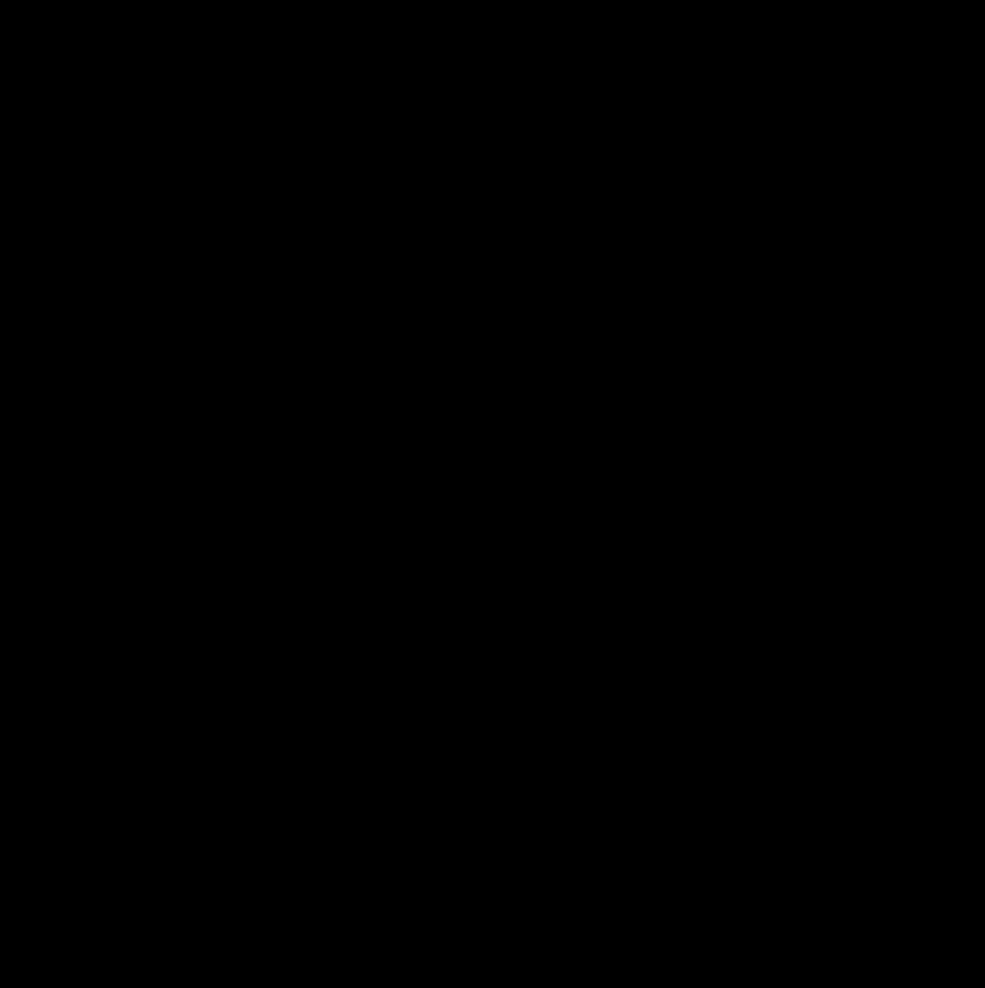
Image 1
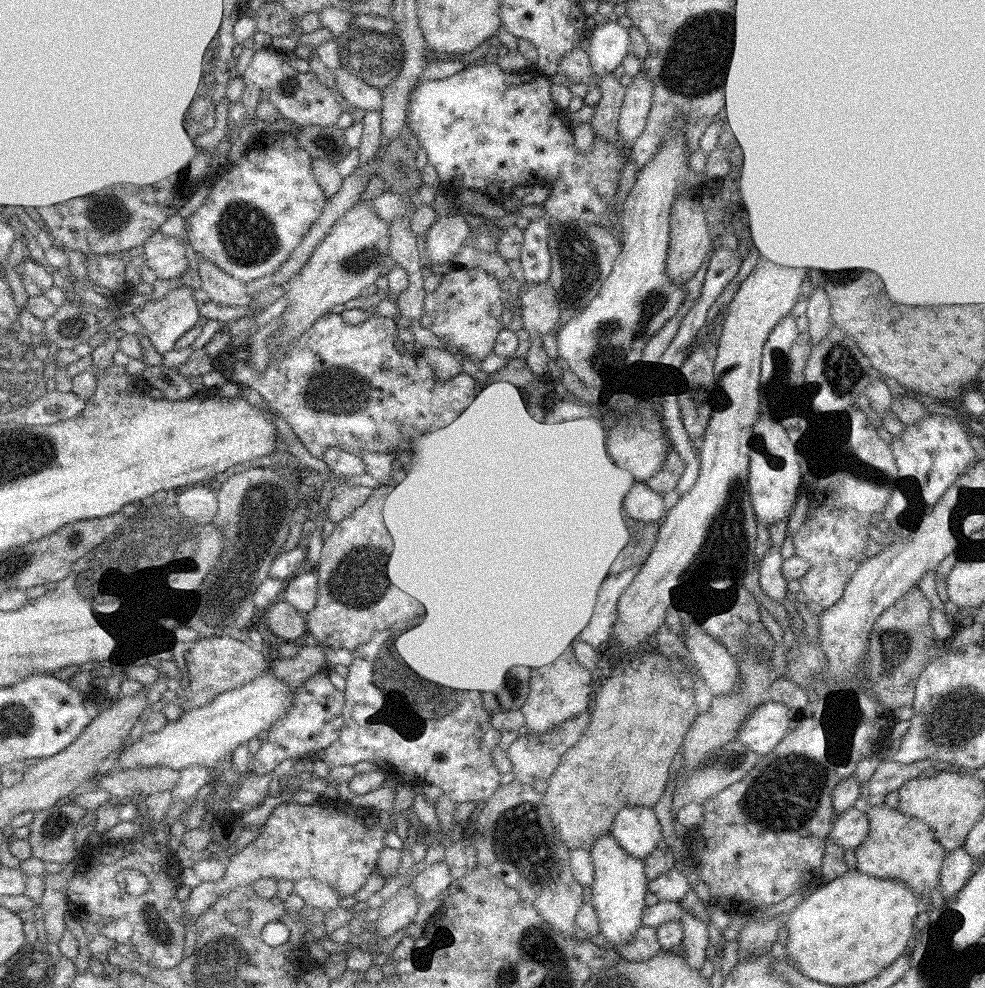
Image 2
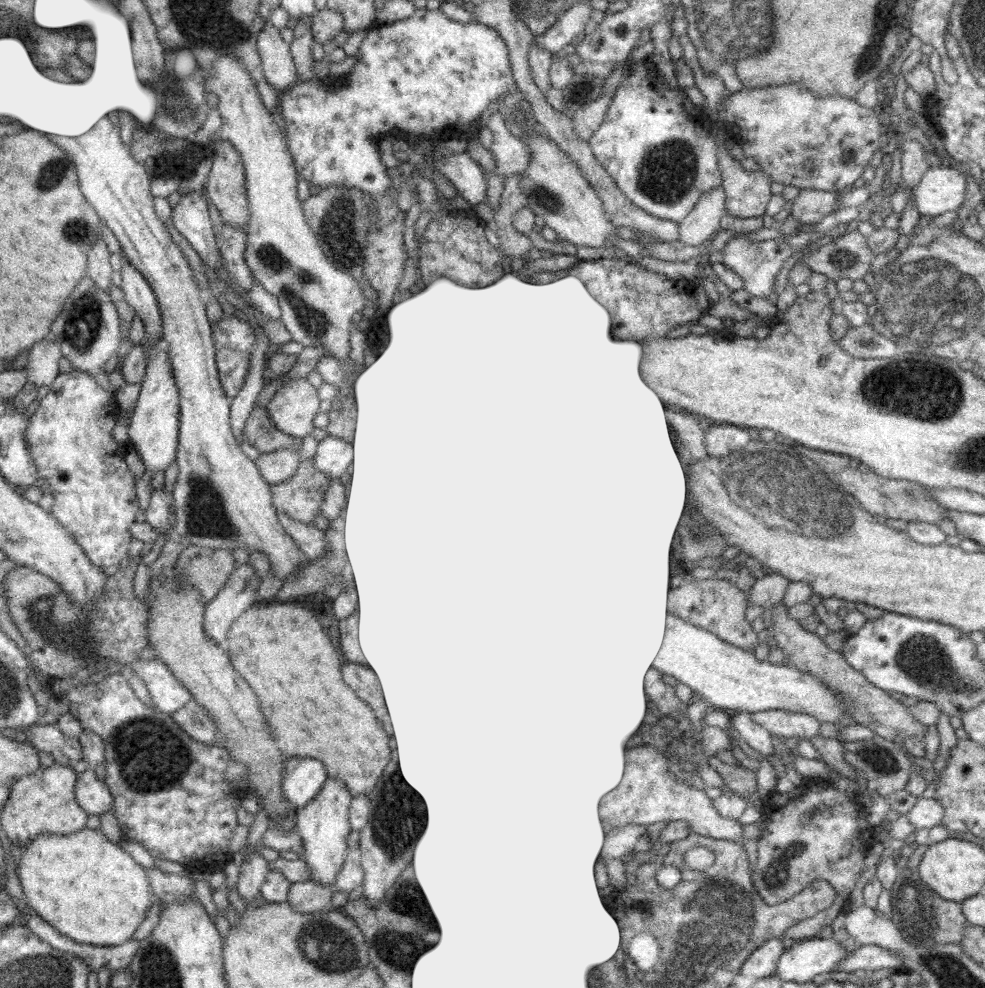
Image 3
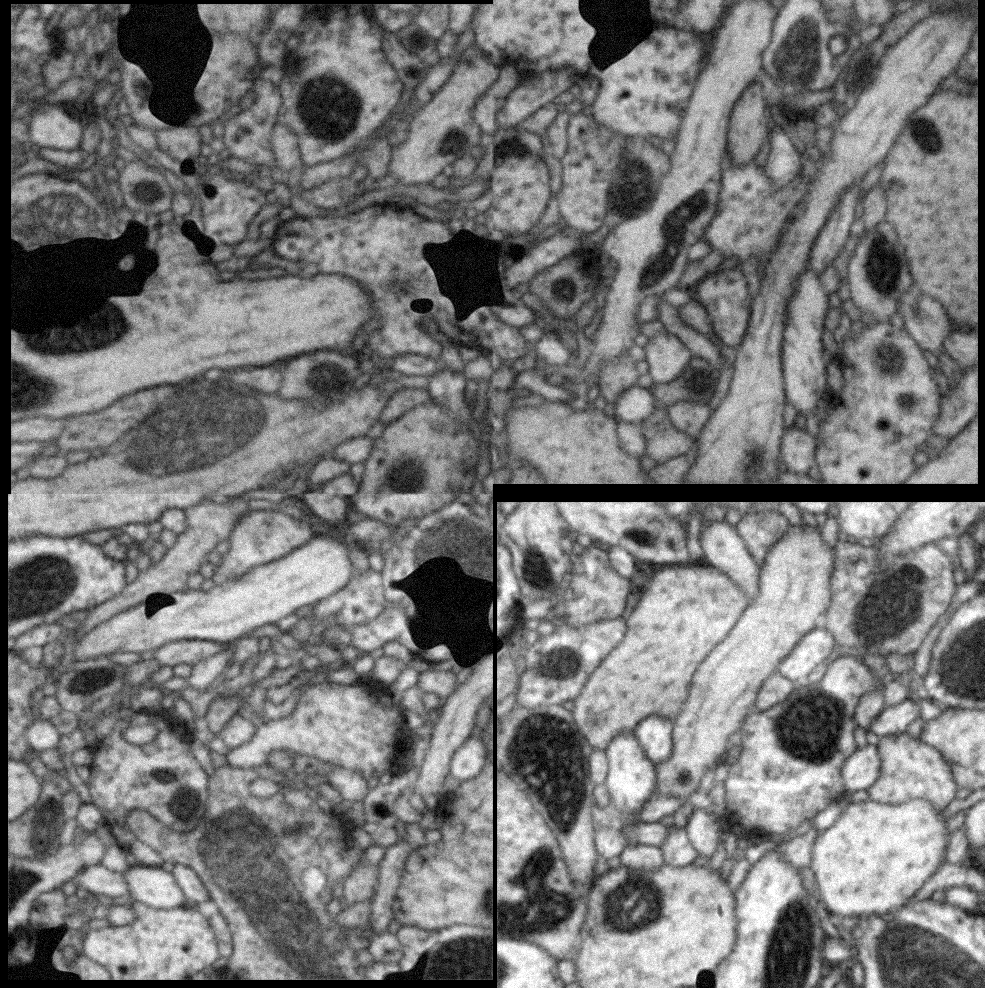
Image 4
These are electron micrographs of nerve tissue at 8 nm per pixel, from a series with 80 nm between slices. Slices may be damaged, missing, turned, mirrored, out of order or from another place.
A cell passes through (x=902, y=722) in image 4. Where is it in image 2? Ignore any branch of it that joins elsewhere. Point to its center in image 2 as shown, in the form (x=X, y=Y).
(x=889, y=775)

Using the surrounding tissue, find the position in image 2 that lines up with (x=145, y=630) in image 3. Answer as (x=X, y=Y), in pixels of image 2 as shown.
(x=787, y=669)

